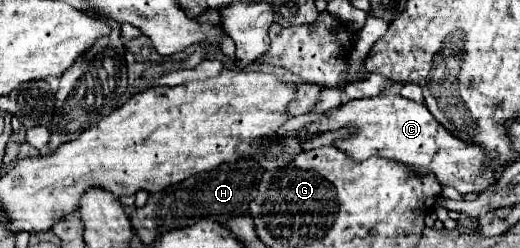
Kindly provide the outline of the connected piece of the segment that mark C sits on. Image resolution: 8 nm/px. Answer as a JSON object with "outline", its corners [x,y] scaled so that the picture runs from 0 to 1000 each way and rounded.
{"outline":[[[731,379],[723,395],[692,395],[658,419],[631,452],[627,476],[588,508],[596,540],[650,524],[658,508],[685,508],[688,532],[669,556],[650,556],[642,581],[662,597],[681,645],[704,645],[712,629],[750,637],[785,661],[800,702],[835,694],[850,750],[873,750],[881,774],[931,774],[958,750],[969,669],[958,637],[938,645],[942,621],[927,581],[904,581],[865,540],[815,419],[792,411],[769,379]]]}

